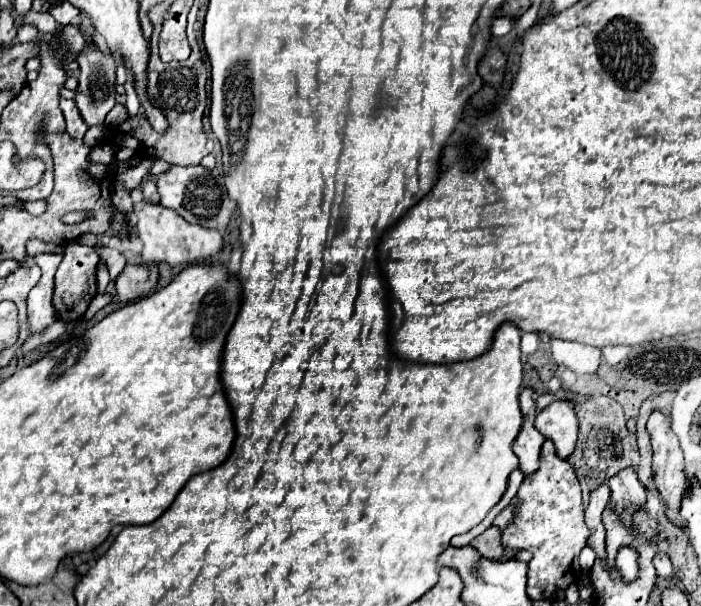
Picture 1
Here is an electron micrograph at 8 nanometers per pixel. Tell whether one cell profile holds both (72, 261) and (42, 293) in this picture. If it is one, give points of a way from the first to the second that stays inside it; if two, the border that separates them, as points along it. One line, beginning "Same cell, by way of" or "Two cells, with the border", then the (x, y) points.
Two cells, with the border (59, 320), (52, 303), (55, 274), (62, 262), (62, 256)

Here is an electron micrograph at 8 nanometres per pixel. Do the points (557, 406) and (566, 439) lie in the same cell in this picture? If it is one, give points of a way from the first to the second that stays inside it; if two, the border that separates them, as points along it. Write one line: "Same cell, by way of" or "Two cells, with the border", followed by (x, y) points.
Same cell, by way of (564, 423)

